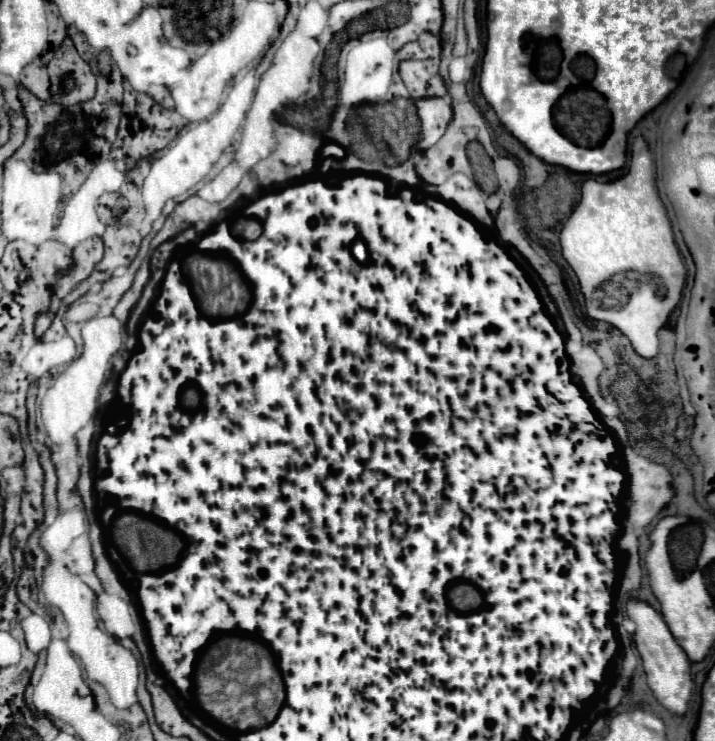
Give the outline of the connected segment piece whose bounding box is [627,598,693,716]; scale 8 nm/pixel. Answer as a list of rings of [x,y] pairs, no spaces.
[[[629,598],[627,616],[637,624],[633,638],[635,638],[635,646],[637,646],[639,654],[641,654],[641,660],[643,660],[649,688],[653,690],[653,694],[661,706],[665,706],[669,712],[673,712],[677,716],[683,716],[687,712],[687,702],[691,698],[691,688],[693,688],[691,662],[689,662],[687,654],[683,652],[683,648],[677,644],[677,640],[669,632],[663,616],[651,604]]]

